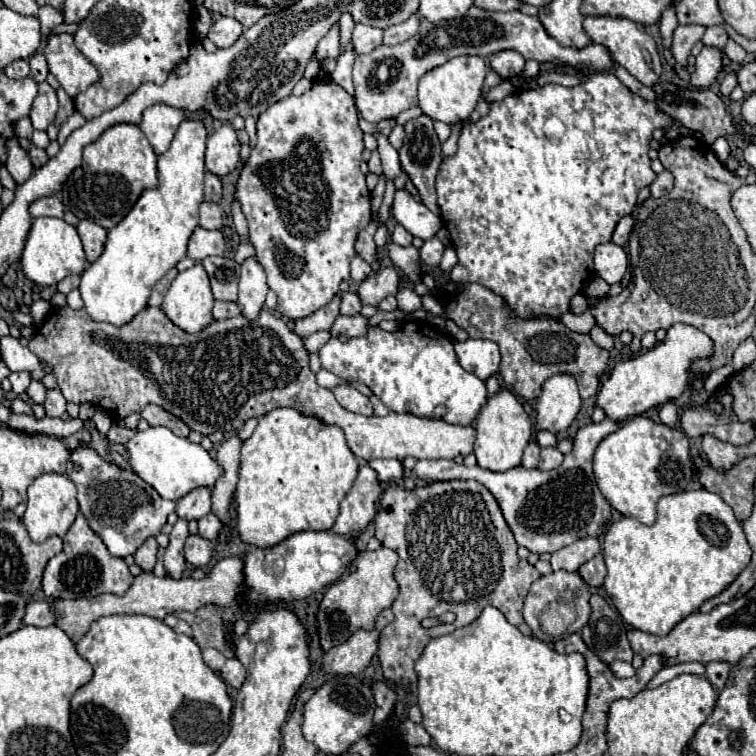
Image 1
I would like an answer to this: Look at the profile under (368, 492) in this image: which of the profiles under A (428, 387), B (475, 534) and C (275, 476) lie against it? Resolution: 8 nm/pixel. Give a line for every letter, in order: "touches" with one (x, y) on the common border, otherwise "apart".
A: apart
B: touches (377, 503)
C: touches (344, 497)

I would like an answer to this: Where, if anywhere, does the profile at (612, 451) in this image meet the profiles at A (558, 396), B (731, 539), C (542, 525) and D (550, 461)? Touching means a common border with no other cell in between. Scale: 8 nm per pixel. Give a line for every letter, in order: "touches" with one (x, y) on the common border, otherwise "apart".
A: apart
B: touches (655, 509)
C: touches (592, 468)
D: apart

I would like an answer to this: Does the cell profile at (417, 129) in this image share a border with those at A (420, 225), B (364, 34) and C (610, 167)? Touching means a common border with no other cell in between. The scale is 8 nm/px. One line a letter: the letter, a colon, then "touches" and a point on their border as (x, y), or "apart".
A: touches (429, 209)
B: apart
C: touches (435, 187)

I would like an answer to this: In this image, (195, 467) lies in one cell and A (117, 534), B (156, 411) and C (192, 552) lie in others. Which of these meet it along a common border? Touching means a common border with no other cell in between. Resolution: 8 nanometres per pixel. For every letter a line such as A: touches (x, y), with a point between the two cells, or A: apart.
A: touches (150, 485)
B: touches (170, 430)
C: apart

